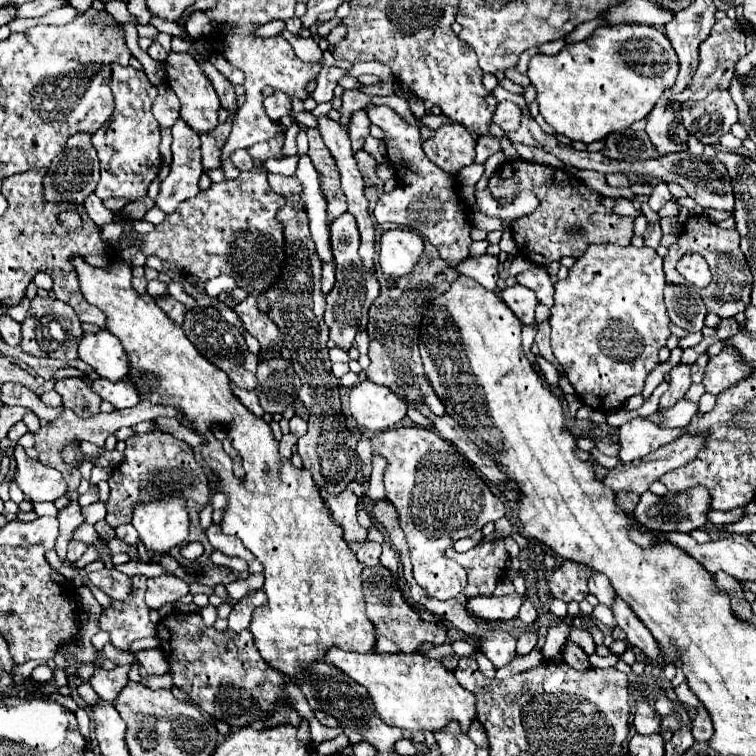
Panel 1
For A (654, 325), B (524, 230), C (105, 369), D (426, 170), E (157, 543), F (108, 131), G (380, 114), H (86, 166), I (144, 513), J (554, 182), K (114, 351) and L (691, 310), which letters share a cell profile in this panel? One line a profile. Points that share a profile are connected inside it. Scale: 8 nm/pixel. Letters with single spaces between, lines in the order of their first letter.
A
B J
C K
D G
E I
F
H
L

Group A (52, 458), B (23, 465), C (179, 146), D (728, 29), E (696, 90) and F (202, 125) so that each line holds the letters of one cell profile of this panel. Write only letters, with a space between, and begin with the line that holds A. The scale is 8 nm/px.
A
B
C
D E
F

